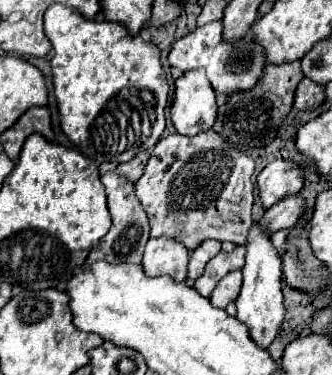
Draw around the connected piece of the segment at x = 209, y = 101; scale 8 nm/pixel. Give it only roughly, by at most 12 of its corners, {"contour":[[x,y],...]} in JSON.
{"contour":[[205,72],[175,80],[171,120],[195,136],[217,118],[215,92]]}

